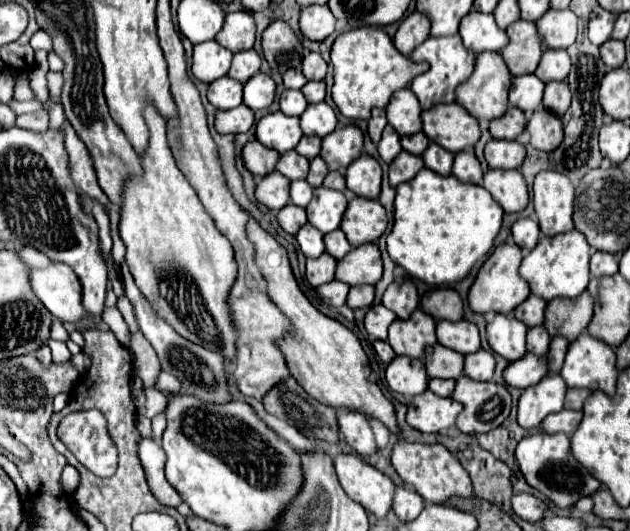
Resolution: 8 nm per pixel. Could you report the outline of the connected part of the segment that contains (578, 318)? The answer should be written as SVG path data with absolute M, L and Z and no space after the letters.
M584 291L576 299L552 299L546 307L546 331L556 337L562 335L568 341L574 341L590 323L594 315L594 299Z

